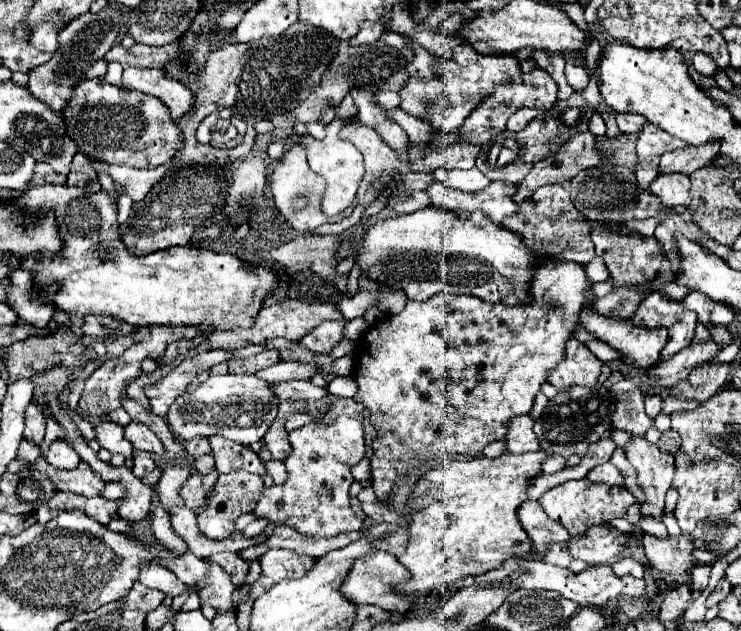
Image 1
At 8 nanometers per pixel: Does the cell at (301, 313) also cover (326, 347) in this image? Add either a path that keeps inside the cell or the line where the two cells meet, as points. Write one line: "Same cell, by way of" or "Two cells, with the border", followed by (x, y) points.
Two cells, with the border (300, 341), (303, 336), (306, 336), (313, 328), (316, 328), (323, 322), (346, 321)

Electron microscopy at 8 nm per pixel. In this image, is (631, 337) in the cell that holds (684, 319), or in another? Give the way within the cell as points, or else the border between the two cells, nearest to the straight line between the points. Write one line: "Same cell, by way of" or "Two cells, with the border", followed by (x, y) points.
Two cells, with the border (630, 320), (634, 327), (647, 330), (658, 330), (662, 327), (667, 329), (668, 340), (665, 347), (661, 350), (660, 359)

